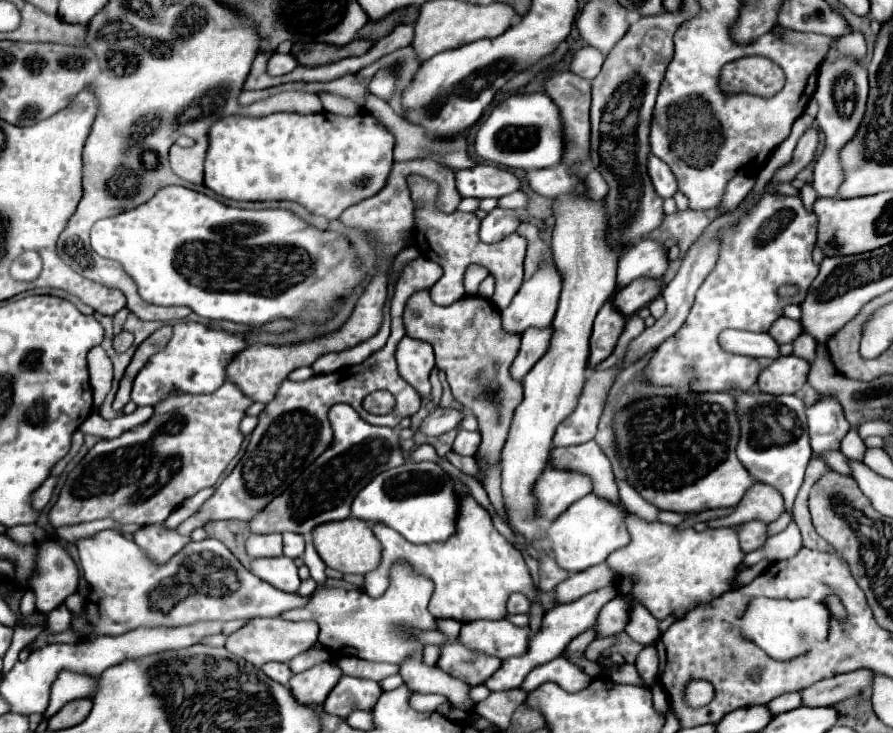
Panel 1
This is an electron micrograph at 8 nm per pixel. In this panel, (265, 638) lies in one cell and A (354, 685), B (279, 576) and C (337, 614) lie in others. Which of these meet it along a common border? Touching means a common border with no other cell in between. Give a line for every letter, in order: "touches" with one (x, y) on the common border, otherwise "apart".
A: apart
B: apart
C: touches (317, 625)

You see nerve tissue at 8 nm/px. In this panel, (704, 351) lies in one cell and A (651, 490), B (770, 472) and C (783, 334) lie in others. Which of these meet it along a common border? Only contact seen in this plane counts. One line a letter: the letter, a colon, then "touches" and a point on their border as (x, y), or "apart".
A: touches (710, 390)
B: touches (744, 390)
C: touches (773, 322)

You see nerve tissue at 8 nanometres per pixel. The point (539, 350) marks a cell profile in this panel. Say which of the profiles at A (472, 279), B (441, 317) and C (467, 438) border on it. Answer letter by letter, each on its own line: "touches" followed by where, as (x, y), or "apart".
A: apart
B: touches (513, 362)
C: apart

